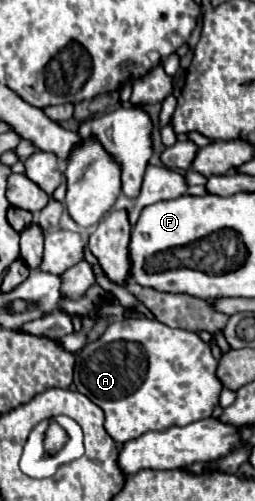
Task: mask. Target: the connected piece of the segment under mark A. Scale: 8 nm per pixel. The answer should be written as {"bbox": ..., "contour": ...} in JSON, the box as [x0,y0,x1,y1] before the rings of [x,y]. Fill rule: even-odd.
{"bbox":[75,316,223,444],"contour":[[[145,316],[113,322],[99,340],[85,344],[75,354],[75,358],[75,388],[105,412],[105,430],[119,444],[135,440],[149,430],[187,426],[195,420],[211,416],[223,390],[223,382],[217,376],[219,362],[213,358],[211,346],[207,342],[203,342],[193,332],[167,328],[161,322],[149,320]]]}

